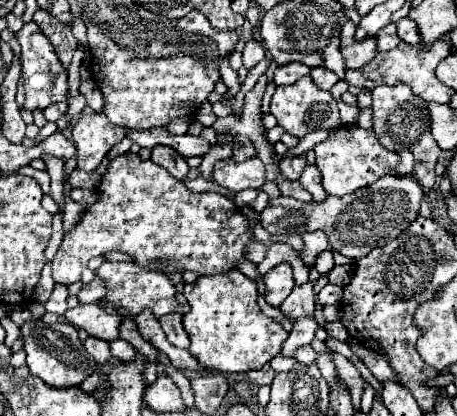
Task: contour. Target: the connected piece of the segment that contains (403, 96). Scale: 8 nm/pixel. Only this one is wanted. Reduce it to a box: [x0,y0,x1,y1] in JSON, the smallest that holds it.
[371,83,441,189]

